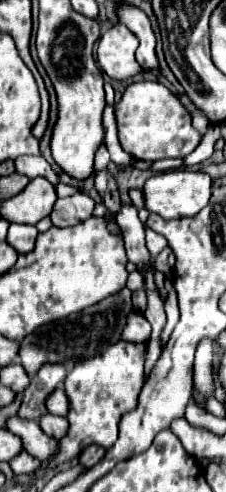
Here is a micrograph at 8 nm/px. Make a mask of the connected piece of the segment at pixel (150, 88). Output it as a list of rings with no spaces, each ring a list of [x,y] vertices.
[[[150,79],[130,83],[120,103],[114,105],[114,113],[118,121],[118,137],[122,149],[140,161],[186,157],[202,141],[202,135],[192,127],[192,117],[188,109],[176,99],[176,95],[168,87]]]

